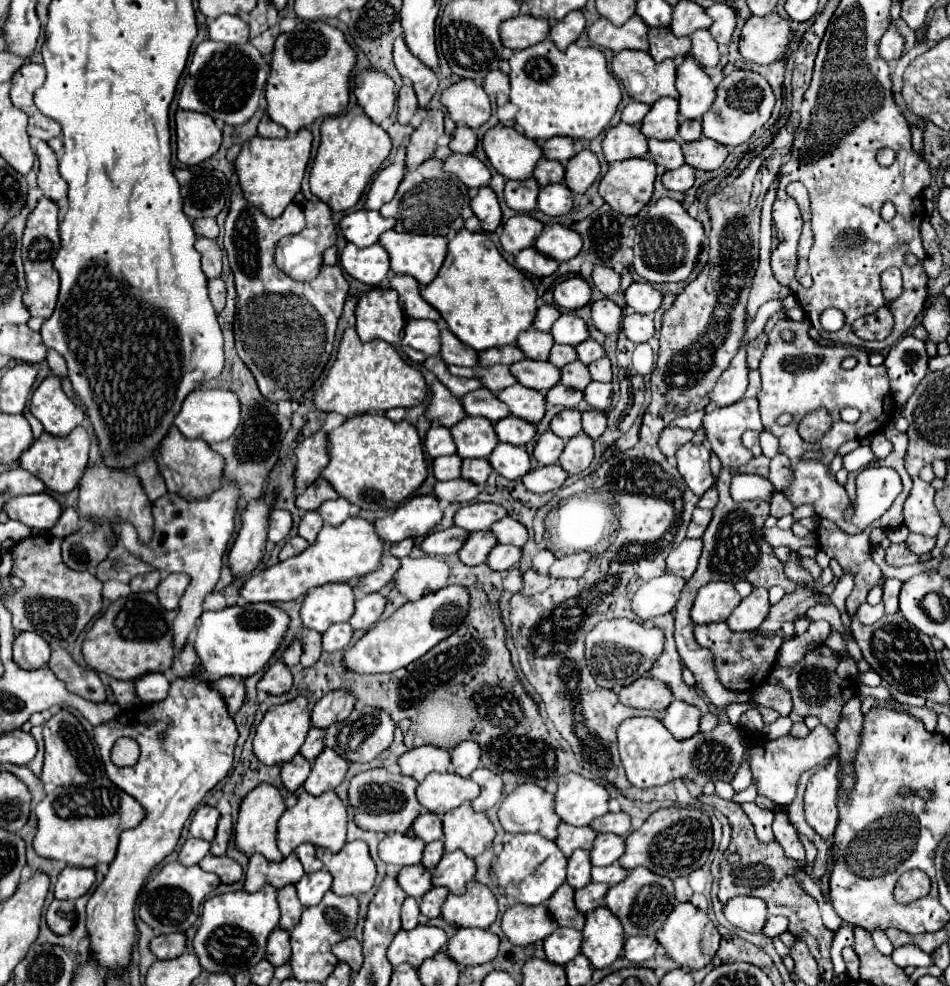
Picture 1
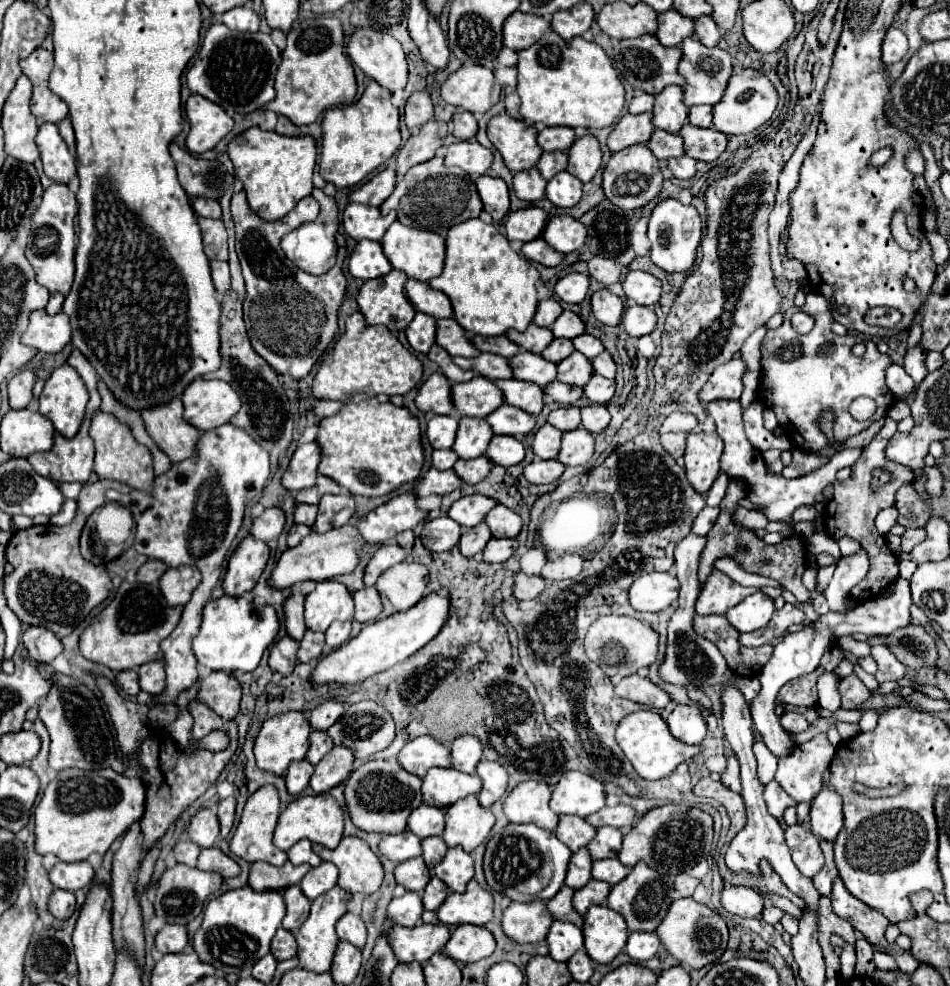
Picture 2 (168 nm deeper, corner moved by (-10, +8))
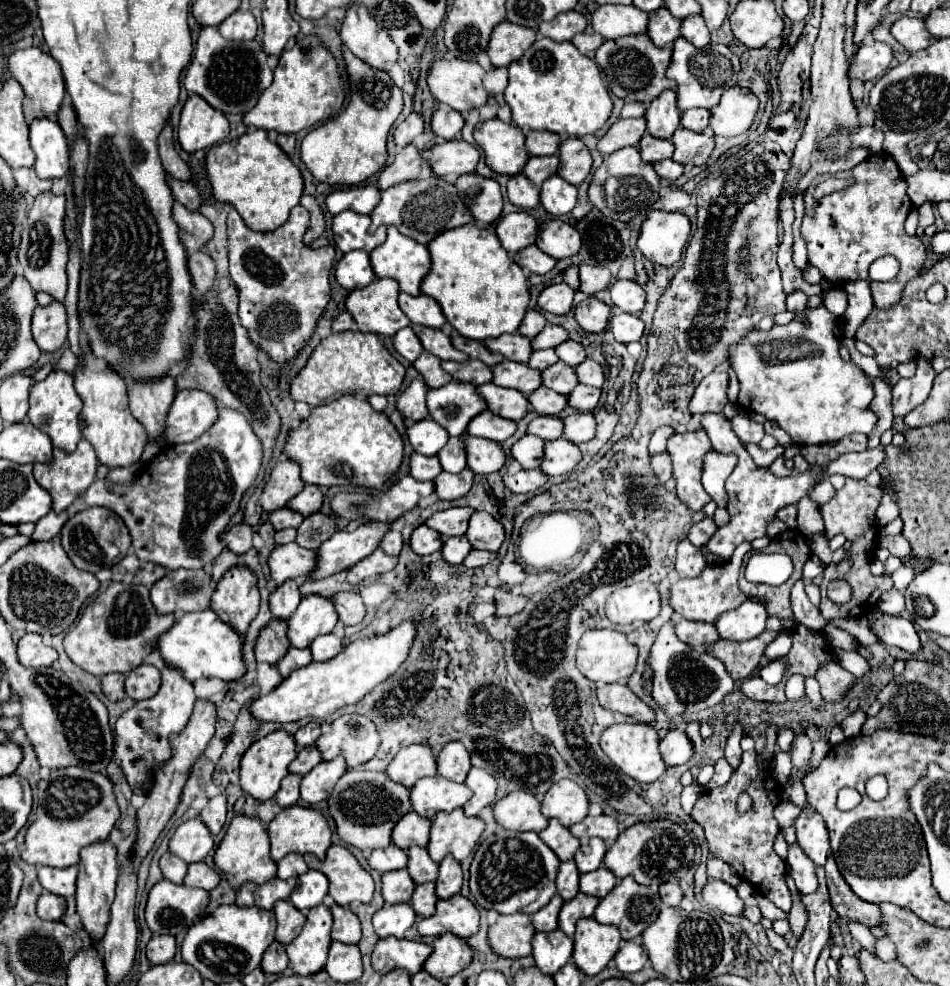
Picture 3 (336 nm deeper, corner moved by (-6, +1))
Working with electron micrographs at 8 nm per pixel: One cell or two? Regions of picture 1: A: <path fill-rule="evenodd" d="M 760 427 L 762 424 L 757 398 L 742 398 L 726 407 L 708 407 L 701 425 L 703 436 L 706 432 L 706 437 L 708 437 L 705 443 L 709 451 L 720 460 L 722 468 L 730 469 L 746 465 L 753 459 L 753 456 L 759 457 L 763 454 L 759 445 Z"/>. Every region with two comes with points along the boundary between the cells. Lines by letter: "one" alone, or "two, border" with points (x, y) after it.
A: two, border (759, 429), (747, 429), (740, 438), (741, 442), (753, 455)

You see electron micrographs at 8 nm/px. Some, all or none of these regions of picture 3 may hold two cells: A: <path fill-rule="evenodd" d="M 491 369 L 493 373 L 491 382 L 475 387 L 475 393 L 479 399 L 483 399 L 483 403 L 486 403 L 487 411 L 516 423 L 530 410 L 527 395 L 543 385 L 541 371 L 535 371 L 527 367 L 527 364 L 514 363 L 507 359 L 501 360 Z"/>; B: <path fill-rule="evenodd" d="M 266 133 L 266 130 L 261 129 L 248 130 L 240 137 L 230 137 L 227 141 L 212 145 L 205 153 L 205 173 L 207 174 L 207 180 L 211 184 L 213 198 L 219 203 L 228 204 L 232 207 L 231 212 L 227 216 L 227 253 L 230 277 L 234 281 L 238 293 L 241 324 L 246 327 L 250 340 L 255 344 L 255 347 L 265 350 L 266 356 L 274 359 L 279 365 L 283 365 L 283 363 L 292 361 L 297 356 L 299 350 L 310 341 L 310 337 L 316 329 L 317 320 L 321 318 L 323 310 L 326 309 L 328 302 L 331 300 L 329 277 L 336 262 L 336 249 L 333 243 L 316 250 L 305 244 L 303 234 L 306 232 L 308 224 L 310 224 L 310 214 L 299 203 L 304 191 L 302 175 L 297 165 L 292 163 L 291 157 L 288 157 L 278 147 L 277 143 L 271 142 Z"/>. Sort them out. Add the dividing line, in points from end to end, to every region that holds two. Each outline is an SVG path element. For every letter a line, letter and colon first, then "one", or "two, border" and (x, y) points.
A: two, border (491, 381), (499, 386), (518, 389), (526, 395)
B: two, border (298, 202), (280, 225), (265, 231), (252, 229), (243, 221), (236, 210), (232, 208)

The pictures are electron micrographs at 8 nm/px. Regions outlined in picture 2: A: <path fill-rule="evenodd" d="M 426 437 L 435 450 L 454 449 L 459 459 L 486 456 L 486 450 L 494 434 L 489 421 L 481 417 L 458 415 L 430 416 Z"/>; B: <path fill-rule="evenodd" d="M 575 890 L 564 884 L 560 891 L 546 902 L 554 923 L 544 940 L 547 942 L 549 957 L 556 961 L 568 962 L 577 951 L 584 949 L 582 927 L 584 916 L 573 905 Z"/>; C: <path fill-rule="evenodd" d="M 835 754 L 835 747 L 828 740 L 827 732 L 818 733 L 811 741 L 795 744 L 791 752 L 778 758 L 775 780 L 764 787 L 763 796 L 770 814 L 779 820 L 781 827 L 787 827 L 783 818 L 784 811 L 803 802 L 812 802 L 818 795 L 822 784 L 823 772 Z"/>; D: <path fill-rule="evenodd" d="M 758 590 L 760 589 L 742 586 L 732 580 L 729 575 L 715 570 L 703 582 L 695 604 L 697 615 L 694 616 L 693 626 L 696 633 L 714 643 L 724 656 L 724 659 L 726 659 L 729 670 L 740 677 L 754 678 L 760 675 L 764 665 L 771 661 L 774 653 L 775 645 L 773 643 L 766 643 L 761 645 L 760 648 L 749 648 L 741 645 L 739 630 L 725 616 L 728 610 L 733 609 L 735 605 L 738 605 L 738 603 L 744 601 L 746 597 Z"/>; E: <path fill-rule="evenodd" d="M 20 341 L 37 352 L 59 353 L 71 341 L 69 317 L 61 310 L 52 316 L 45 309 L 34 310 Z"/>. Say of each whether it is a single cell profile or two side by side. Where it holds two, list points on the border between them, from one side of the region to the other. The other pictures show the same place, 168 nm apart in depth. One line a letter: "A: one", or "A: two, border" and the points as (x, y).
A: two, border (459, 417), (453, 445), (450, 447)
B: two, border (555, 920), (573, 922), (581, 927)
C: two, border (775, 779), (775, 782), (796, 803)
D: two, border (697, 614), (711, 614), (724, 614)
E: one

